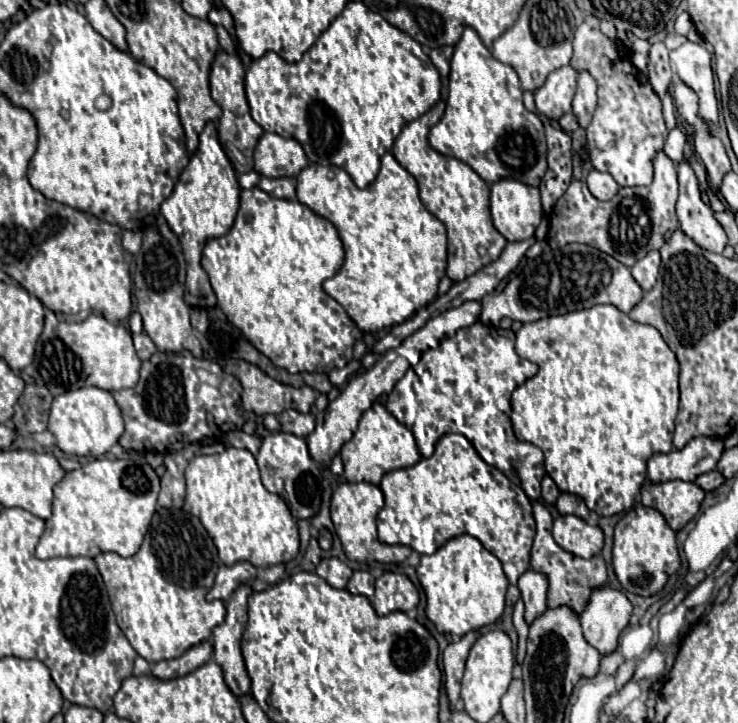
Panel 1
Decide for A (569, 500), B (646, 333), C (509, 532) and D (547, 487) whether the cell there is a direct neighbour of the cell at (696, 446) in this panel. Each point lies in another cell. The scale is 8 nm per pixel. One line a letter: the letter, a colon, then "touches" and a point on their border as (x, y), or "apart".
A: apart
B: touches (650, 457)
C: apart
D: apart

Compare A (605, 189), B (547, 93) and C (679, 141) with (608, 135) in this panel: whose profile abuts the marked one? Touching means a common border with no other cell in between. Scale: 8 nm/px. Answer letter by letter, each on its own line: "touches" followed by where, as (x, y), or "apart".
A: touches (610, 175)
B: touches (573, 68)
C: touches (665, 141)

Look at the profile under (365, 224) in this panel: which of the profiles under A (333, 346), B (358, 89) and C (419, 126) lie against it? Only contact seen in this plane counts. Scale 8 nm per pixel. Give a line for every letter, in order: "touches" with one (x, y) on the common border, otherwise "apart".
A: touches (340, 266)
B: touches (348, 173)
C: touches (424, 206)

